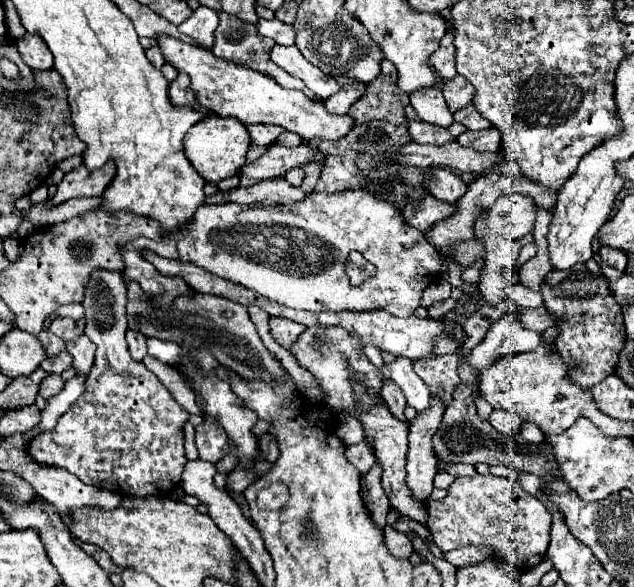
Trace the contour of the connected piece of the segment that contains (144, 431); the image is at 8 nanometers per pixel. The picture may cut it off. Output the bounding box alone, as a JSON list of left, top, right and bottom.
[26,271,188,497]

